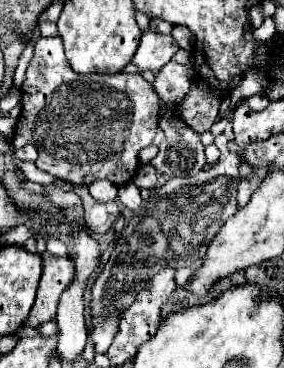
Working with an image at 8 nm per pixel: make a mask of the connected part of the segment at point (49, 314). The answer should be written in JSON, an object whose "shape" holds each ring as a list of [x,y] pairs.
{"shape":[[[46,251],[42,253],[42,263],[44,263],[44,271],[38,283],[36,301],[26,319],[26,325],[30,327],[38,327],[46,321],[56,319],[56,307],[60,295],[74,277],[74,263],[70,261],[70,257],[56,257]]]}

